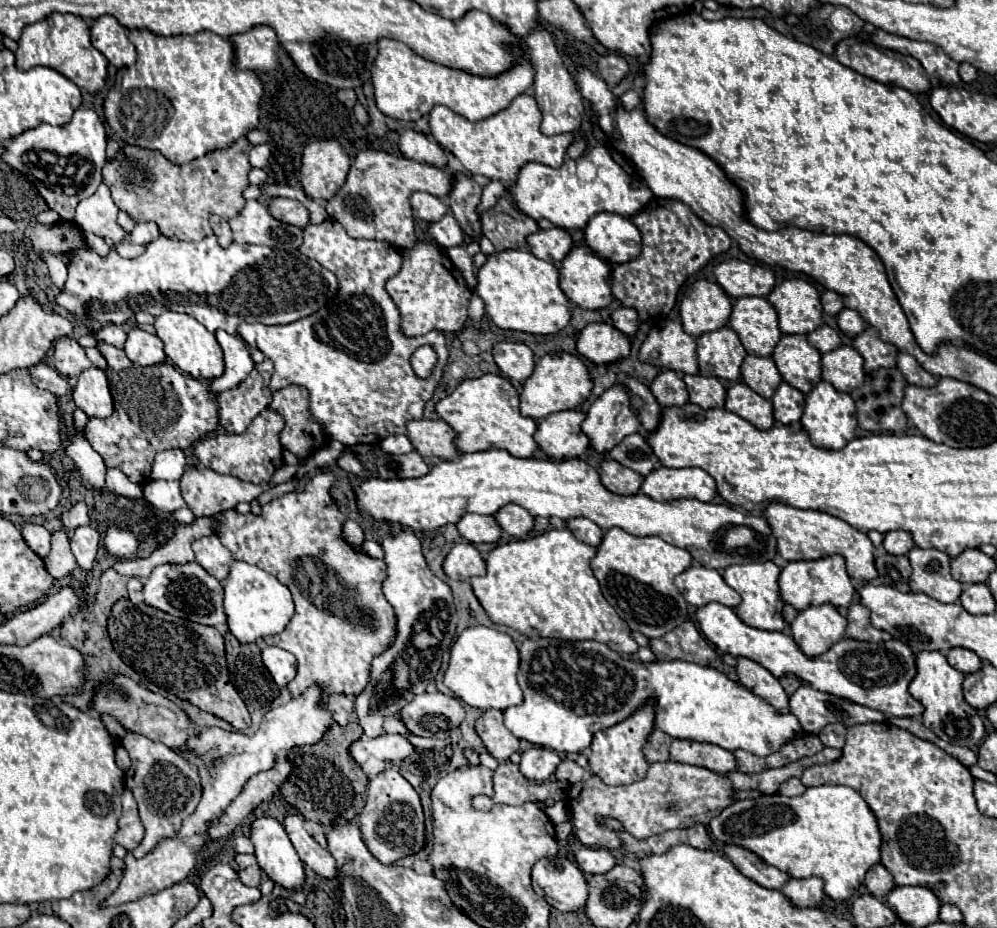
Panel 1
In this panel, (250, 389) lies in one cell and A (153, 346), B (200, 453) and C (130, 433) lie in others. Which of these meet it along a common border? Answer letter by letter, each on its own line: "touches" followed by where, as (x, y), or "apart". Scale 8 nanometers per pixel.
A: apart
B: touches (248, 426)
C: touches (218, 411)

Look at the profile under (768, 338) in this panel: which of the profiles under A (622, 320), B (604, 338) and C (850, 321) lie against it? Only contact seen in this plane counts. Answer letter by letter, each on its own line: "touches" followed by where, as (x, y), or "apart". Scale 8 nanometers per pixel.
A: apart
B: apart
C: apart

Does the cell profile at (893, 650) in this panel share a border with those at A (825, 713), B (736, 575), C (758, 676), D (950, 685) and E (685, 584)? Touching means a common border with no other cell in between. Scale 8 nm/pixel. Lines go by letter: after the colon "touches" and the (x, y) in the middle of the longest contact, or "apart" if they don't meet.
A: touches (846, 699)
B: touches (754, 626)
C: touches (759, 664)
D: touches (909, 683)
E: touches (716, 602)

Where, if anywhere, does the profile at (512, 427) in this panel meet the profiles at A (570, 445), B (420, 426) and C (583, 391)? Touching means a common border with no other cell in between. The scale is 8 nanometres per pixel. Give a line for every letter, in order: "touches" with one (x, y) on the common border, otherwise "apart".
A: touches (533, 437)
B: touches (452, 431)
C: touches (519, 411)

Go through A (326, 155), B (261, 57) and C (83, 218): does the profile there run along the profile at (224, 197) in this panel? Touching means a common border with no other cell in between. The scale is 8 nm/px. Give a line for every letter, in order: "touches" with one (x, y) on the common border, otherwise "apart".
A: apart
B: touches (186, 162)
C: touches (111, 195)

